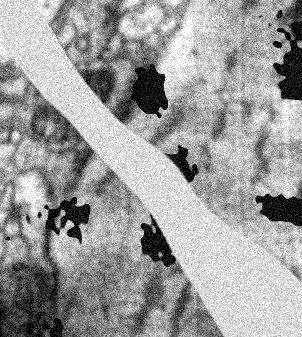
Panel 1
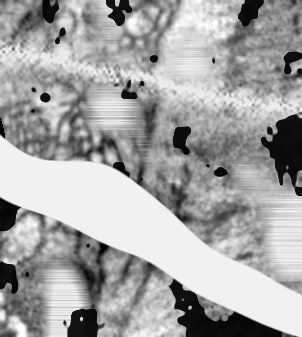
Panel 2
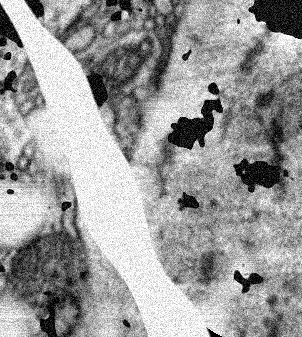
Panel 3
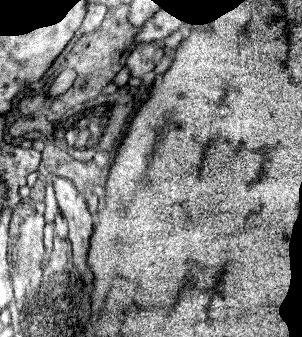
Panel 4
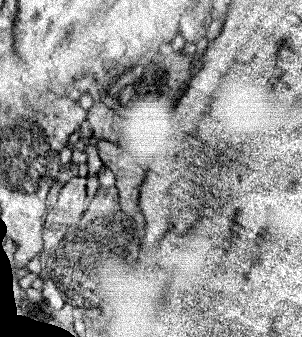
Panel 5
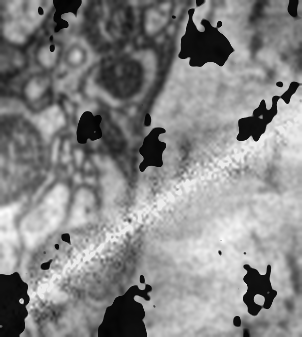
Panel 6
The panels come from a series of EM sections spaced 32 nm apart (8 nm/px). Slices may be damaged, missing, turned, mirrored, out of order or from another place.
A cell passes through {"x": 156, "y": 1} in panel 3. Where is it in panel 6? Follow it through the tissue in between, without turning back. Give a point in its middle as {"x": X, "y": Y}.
{"x": 156, "y": 17}

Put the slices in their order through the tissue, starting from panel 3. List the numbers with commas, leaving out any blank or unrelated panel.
3, 1, 4, 5, 2, 6

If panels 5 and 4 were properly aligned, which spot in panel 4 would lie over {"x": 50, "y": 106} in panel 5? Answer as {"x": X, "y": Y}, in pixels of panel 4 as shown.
{"x": 7, "y": 154}

